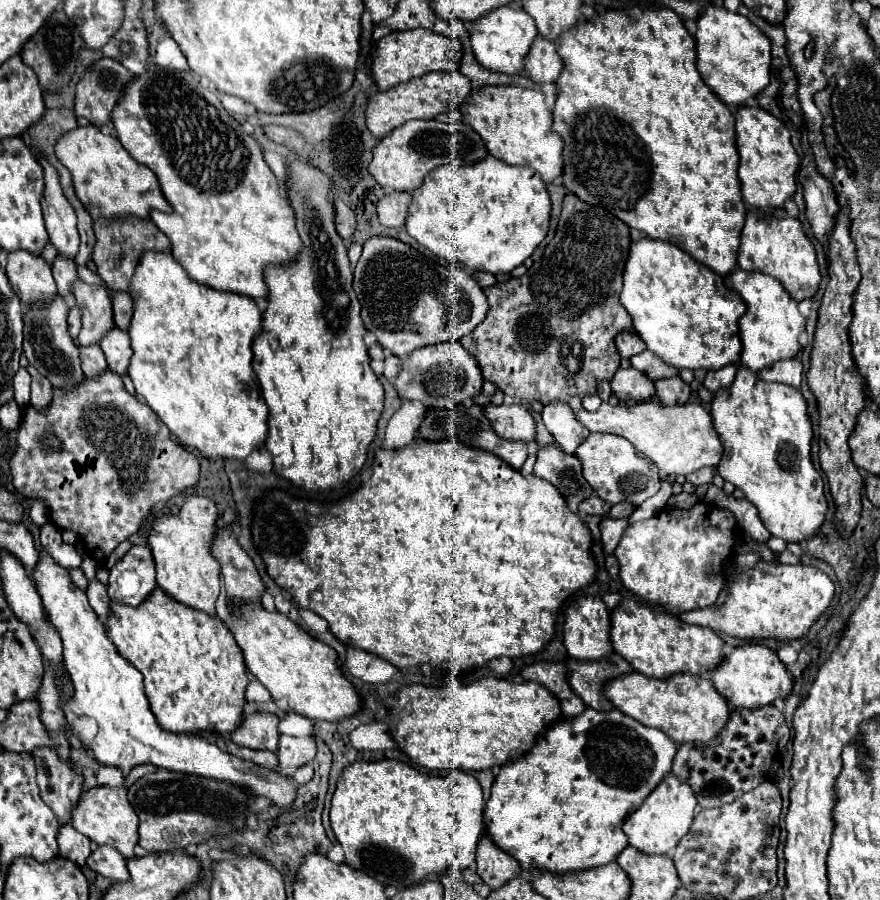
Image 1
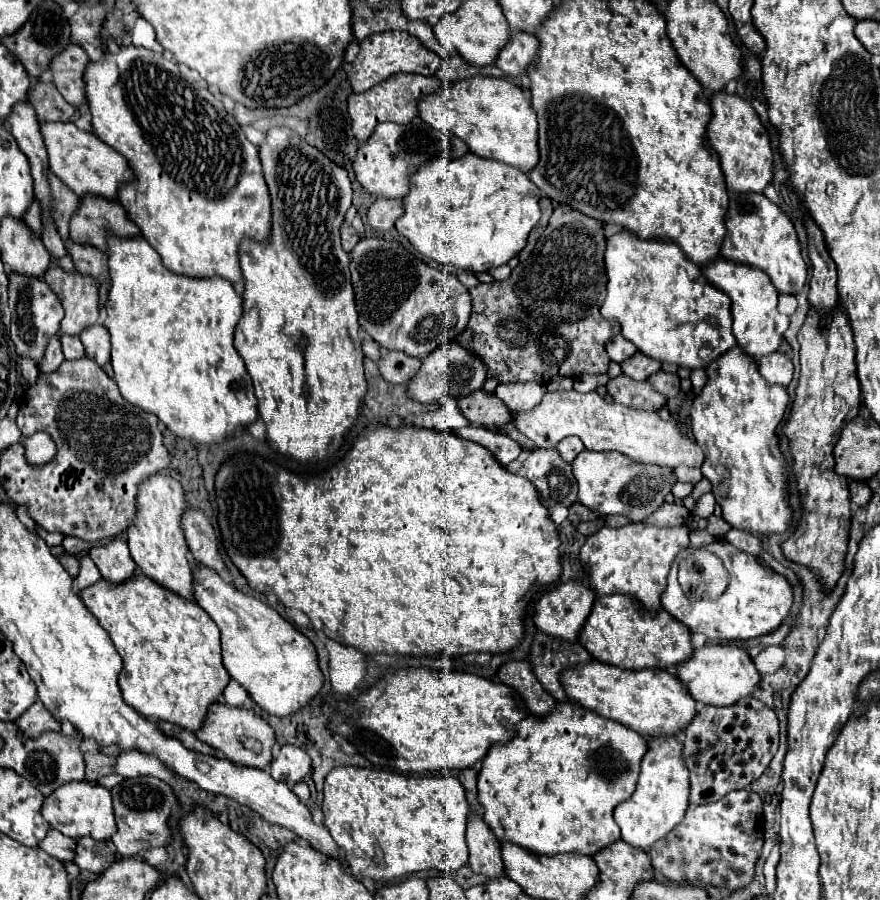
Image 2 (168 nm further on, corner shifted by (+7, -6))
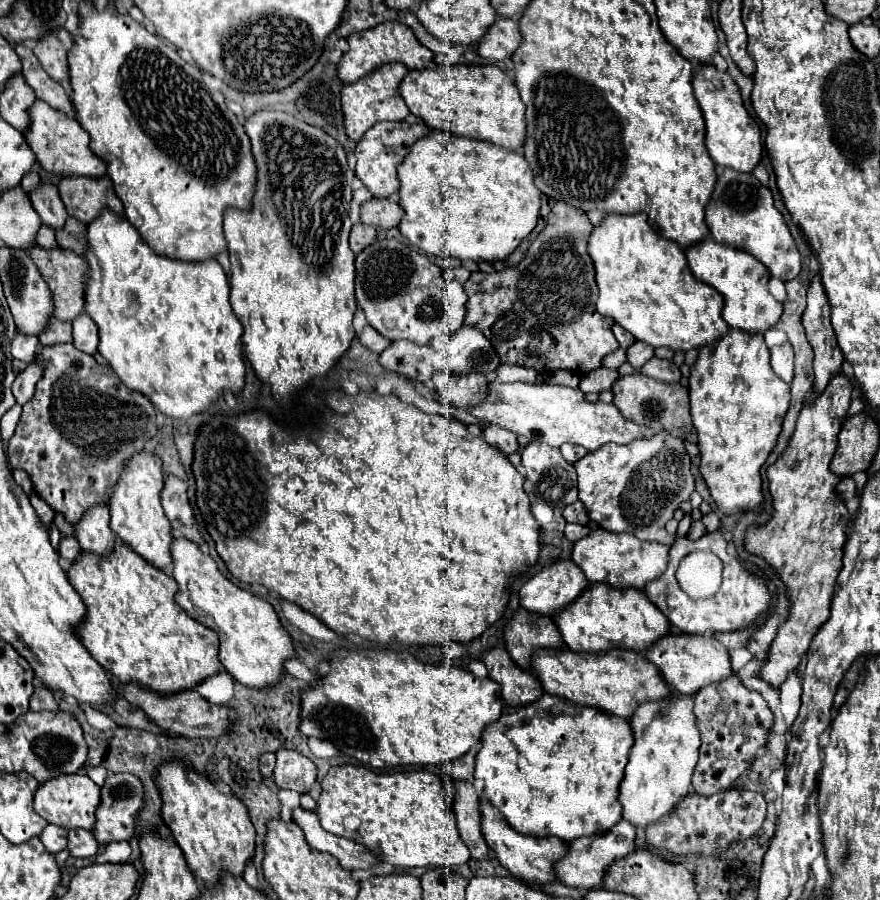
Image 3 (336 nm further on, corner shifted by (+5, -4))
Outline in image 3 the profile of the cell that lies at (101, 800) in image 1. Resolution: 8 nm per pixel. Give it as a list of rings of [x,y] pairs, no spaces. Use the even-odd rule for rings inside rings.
[[[75,773],[75,775],[59,775],[55,779],[49,779],[39,785],[35,791],[35,811],[51,825],[63,827],[63,829],[89,829],[95,827],[95,811],[101,803],[101,787],[93,783],[87,775]]]

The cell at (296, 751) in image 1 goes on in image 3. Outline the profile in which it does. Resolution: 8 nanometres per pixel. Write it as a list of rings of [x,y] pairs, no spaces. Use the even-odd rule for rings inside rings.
[[[293,749],[277,751],[277,765],[273,777],[281,789],[307,793],[309,787],[315,783],[315,775],[317,767],[309,757]]]

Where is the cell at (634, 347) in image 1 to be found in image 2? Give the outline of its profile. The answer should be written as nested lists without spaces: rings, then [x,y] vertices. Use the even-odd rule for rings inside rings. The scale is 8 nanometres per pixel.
[[[615,335],[609,339],[607,343],[607,353],[611,357],[611,361],[617,361],[617,363],[623,363],[625,359],[629,359],[633,353],[637,353],[637,347],[625,339],[623,335]]]

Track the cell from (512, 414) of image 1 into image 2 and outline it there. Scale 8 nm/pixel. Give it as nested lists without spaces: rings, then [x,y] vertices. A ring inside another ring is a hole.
[[[483,389],[473,391],[467,397],[461,397],[457,405],[461,413],[469,419],[469,423],[477,427],[497,429],[499,425],[511,421],[507,405],[499,397],[495,397],[493,393],[485,393]]]

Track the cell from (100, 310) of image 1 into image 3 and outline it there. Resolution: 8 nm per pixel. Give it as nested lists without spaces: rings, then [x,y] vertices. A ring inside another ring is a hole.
[[[33,247],[29,249],[29,255],[53,293],[55,317],[59,321],[73,321],[77,315],[81,315],[85,311],[85,289],[87,289],[87,271],[89,271],[87,261],[79,255],[73,255],[73,251],[63,251],[59,247],[53,251]]]

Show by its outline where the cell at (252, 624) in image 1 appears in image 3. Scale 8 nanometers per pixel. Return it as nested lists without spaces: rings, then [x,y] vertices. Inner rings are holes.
[[[173,539],[171,543],[171,555],[173,555],[173,577],[179,583],[179,593],[177,593],[177,603],[189,613],[189,617],[197,619],[199,623],[203,623],[205,627],[211,627],[213,631],[217,631],[219,635],[219,661],[223,663],[225,671],[239,681],[245,687],[251,689],[263,689],[263,687],[271,687],[271,683],[279,681],[279,675],[283,675],[283,663],[295,657],[295,649],[293,649],[293,639],[287,633],[287,629],[281,625],[275,609],[271,603],[267,603],[265,599],[255,597],[253,593],[233,585],[223,573],[219,573],[217,563],[205,553],[201,551],[195,543],[187,541],[187,539]]]

